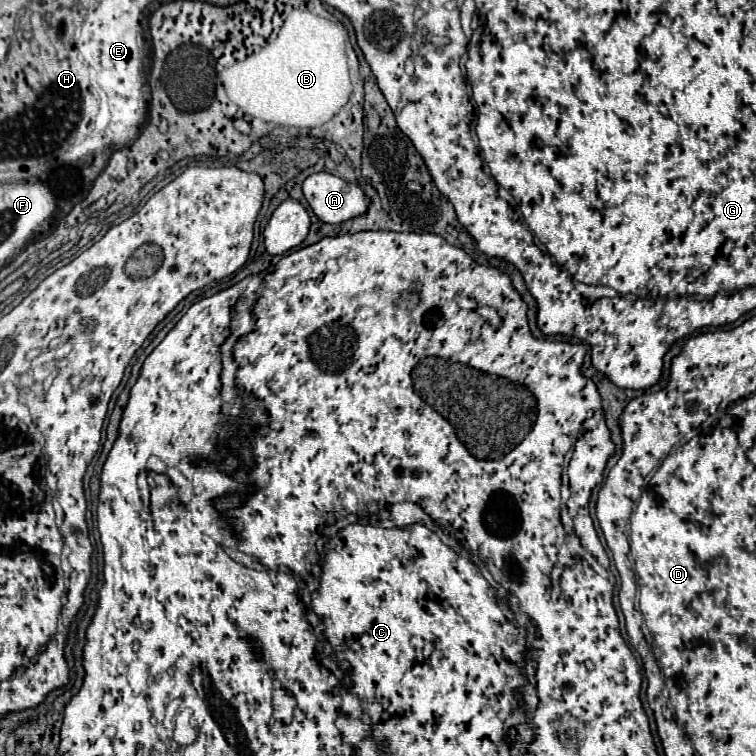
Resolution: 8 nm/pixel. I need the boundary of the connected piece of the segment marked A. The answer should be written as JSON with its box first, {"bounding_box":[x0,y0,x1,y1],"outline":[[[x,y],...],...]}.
{"bounding_box":[302,174,368,224],"outline":[[[312,174],[304,180],[302,188],[312,212],[320,222],[342,224],[368,212],[368,196],[364,190],[360,190],[358,184],[346,182],[334,174]]]}

